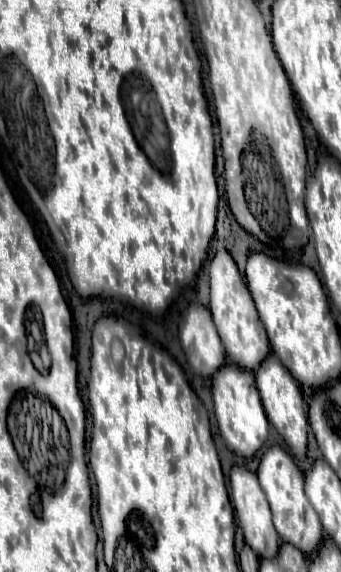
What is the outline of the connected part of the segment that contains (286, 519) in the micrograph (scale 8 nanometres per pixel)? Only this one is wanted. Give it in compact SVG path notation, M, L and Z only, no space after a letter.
M272 446L262 456L256 474L260 480L262 492L266 494L268 502L270 502L272 522L276 526L278 536L284 542L296 546L304 556L312 556L320 548L324 534L322 534L322 524L318 522L318 514L304 494L304 474L294 464L294 458L290 458L290 454L286 454L284 448Z

